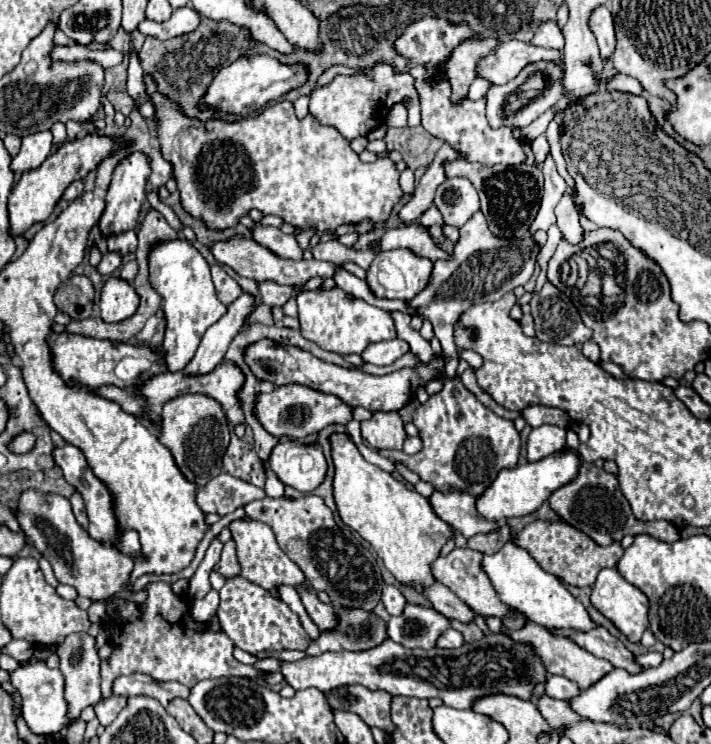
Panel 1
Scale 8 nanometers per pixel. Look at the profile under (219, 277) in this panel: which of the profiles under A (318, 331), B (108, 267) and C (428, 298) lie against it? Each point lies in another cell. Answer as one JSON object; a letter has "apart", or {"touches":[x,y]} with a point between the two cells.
{"A":"apart","B":"apart","C":"apart"}

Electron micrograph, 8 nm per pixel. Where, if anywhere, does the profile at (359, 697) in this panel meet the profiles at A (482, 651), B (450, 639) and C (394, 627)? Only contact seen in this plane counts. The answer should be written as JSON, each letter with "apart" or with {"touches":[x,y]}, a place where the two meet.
{"A":{"touches":[364,686]},"B":"apart","C":"apart"}

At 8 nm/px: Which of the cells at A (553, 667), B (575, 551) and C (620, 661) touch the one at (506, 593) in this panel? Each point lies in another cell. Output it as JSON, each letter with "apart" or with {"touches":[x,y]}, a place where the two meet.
{"A":{"touches":[537,623]},"B":{"touches":[538,563]},"C":{"touches":[583,631]}}

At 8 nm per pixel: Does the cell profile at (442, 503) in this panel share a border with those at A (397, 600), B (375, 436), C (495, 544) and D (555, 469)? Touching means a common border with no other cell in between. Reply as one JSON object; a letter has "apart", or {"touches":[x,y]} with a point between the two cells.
{"A":"apart","B":"apart","C":{"touches":[484,532]},"D":{"touches":[482,515]}}

